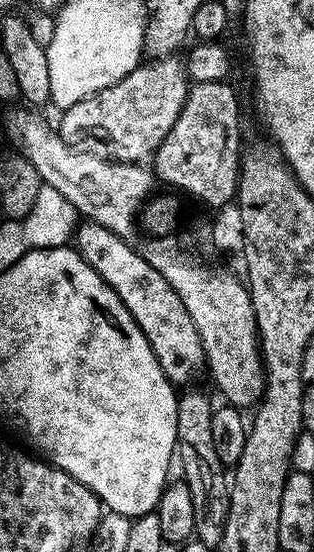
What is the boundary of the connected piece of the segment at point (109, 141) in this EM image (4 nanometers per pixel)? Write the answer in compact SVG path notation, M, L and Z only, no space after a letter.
M155 58L150 64L151 67L139 65L128 77L108 85L108 89L100 89L100 93L65 108L61 112L62 120L56 123L63 141L116 163L149 160L164 137L168 137L168 129L176 125L188 90L186 68L181 58Z

